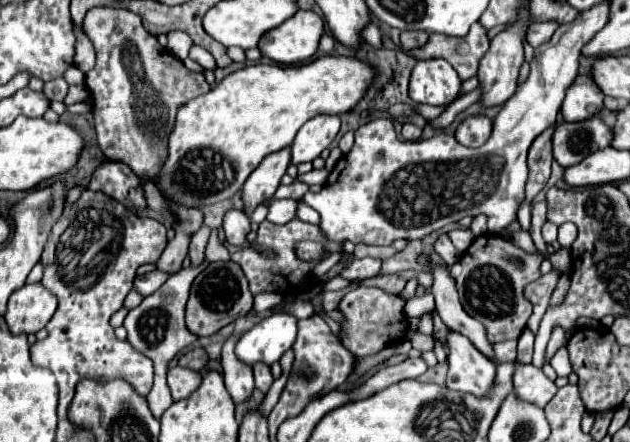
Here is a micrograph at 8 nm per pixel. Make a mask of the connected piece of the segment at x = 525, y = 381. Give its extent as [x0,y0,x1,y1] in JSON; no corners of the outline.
[512,362,556,408]

